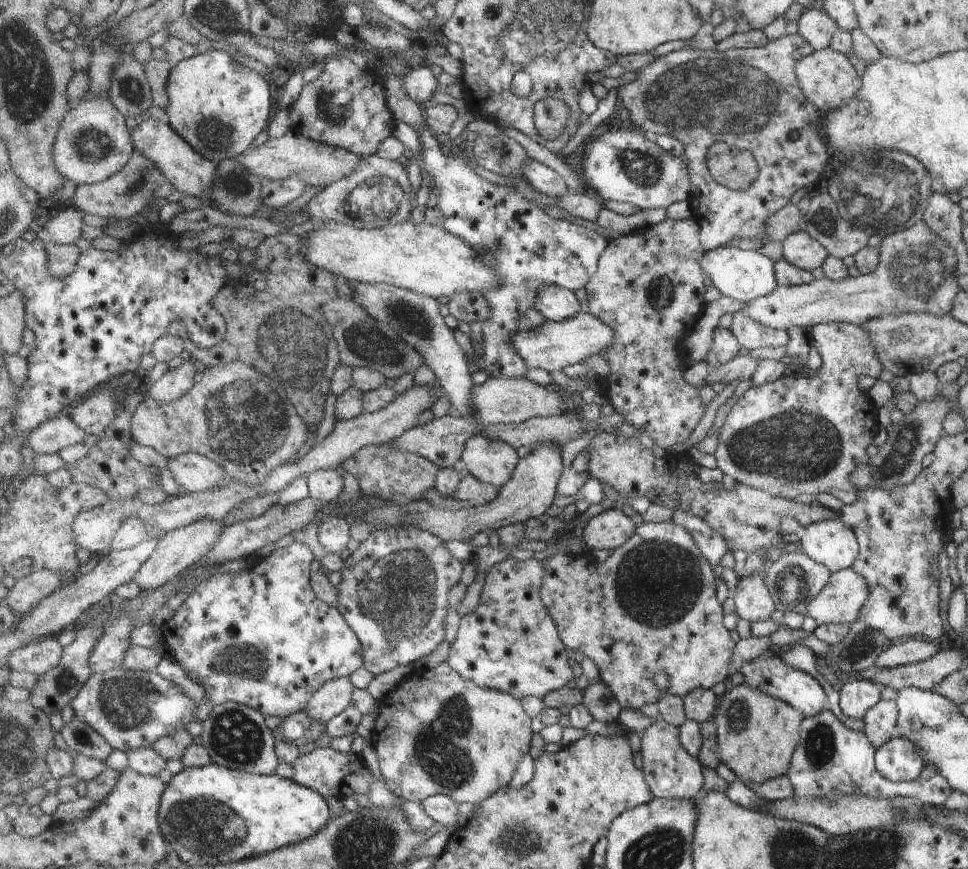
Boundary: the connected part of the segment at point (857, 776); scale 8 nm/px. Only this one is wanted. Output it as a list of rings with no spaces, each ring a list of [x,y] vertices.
[[[829,709],[822,710],[812,717],[803,717],[799,727],[799,740],[793,749],[790,761],[784,774],[792,784],[793,792],[798,797],[829,797],[839,795],[863,795],[872,799],[892,799],[893,797],[913,797],[924,805],[941,807],[945,804],[950,788],[944,777],[933,775],[926,782],[899,781],[892,783],[882,777],[874,767],[874,748],[870,746],[862,731],[846,728]]]

